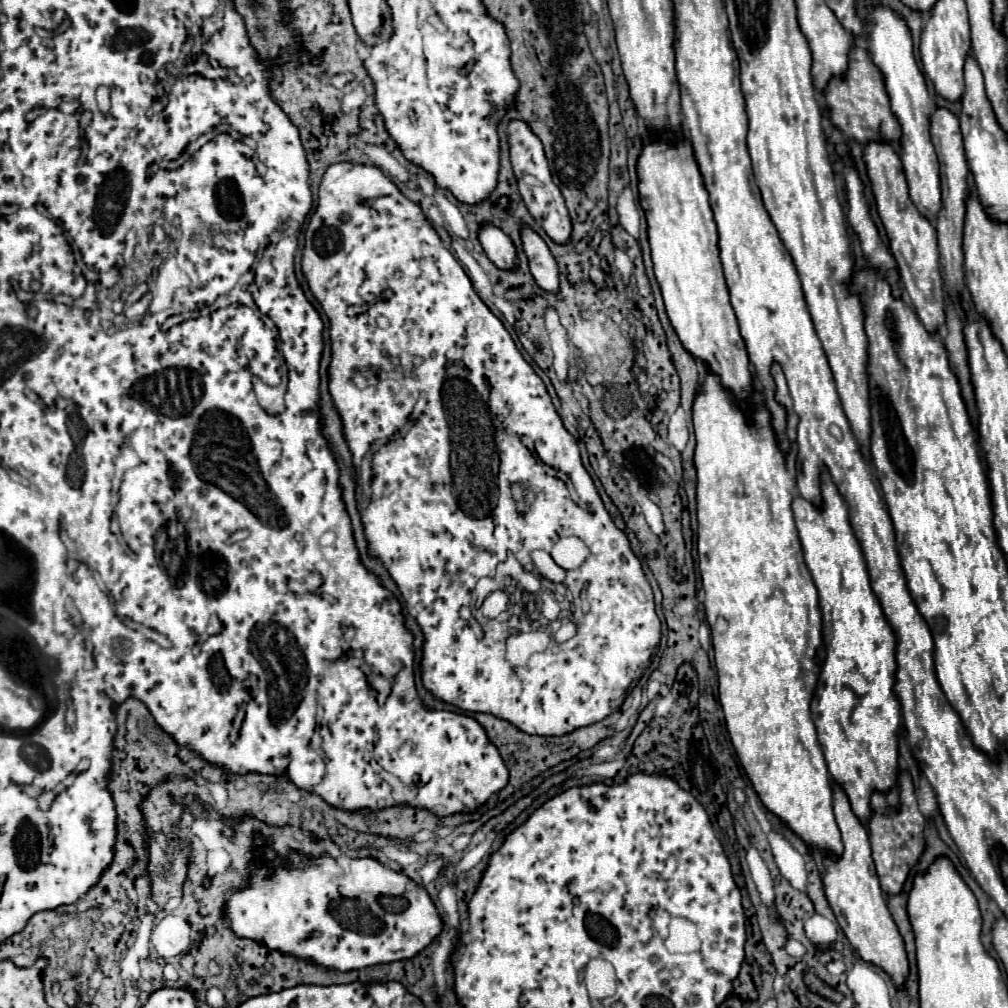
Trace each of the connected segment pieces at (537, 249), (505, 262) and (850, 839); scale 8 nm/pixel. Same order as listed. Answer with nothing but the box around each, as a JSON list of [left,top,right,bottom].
[[520,225,558,293],[478,223,516,269],[824,785,910,989]]

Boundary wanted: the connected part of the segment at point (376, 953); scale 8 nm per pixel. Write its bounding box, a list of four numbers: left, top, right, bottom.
[222,831,442,971]

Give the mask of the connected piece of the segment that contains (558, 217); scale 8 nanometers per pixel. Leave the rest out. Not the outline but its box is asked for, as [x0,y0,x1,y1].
[508,119,570,243]

